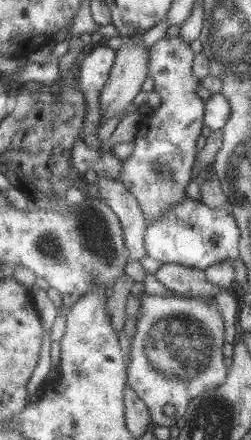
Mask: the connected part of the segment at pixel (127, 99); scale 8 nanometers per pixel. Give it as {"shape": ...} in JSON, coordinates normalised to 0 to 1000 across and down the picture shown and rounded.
{"shape":[[[554,70],[494,89],[462,116],[454,155],[406,211],[414,277],[490,250],[526,250],[534,227],[598,175],[598,109],[562,98],[562,86]]]}

